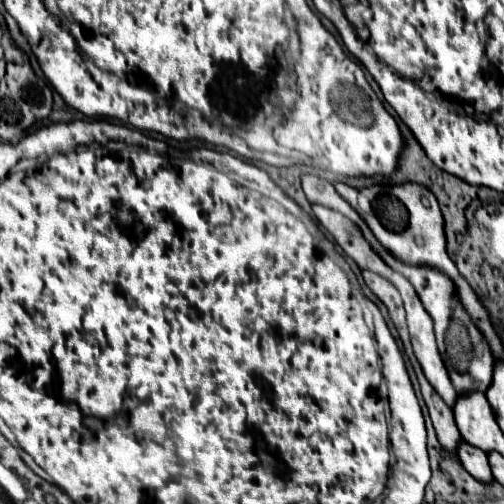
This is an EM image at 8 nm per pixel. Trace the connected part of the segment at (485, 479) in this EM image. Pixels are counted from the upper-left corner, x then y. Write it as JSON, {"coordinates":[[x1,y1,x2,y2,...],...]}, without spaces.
{"coordinates":[[461,443,459,447,459,459,461,459,461,465,465,465,465,469,481,483,489,483,493,481,493,473,489,473,489,461,487,461,487,455,477,449,477,447,471,447,467,443]]}

